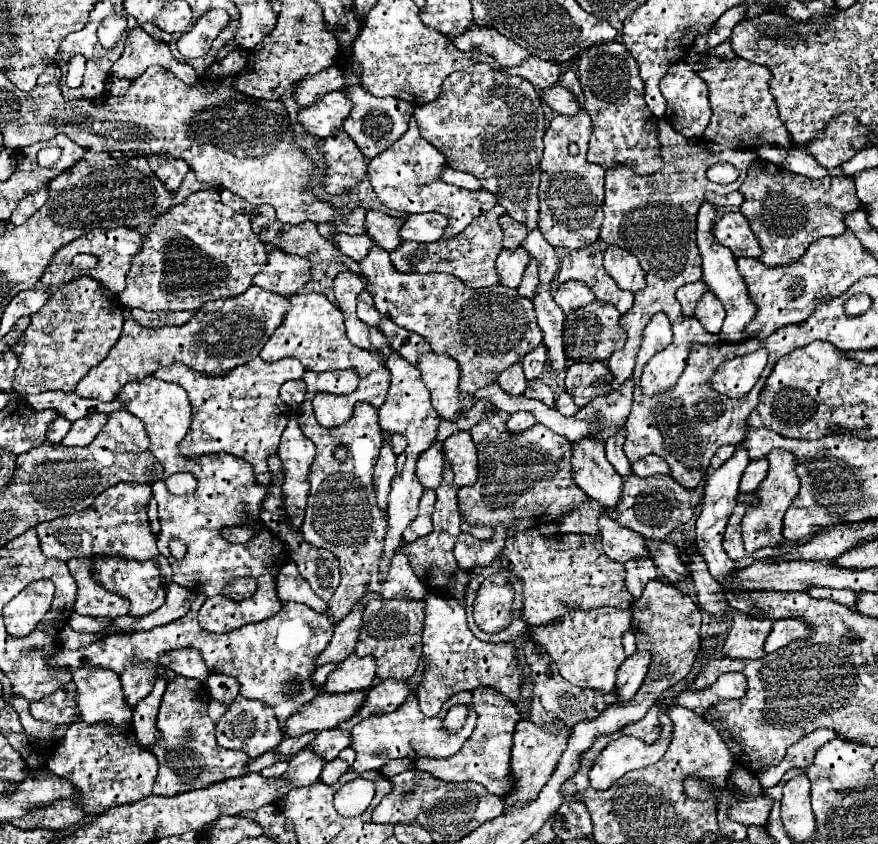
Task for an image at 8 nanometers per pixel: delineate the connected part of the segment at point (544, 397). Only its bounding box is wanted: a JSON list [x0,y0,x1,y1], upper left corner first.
[525,383,555,407]

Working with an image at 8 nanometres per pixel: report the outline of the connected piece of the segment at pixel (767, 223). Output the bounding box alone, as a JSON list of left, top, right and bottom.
[739,159,861,265]

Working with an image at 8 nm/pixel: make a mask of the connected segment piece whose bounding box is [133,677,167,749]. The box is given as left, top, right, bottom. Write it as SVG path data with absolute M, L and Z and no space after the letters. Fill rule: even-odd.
M167 677L163 681L157 681L153 691L133 709L133 729L135 729L137 741L145 749L159 739L159 731L155 727L155 719L157 719L161 697L165 693L165 685L167 685Z

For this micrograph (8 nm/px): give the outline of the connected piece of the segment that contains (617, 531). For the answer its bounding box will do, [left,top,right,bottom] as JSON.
[599,517,649,563]

